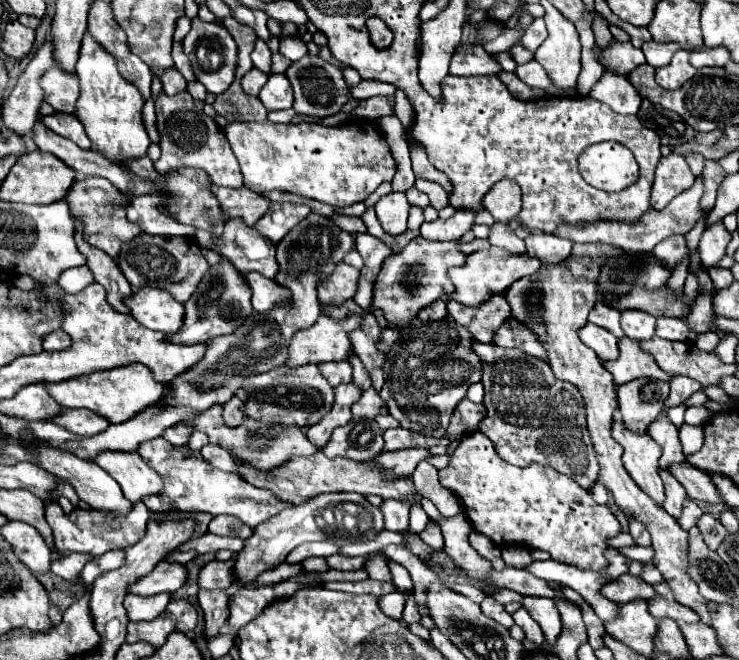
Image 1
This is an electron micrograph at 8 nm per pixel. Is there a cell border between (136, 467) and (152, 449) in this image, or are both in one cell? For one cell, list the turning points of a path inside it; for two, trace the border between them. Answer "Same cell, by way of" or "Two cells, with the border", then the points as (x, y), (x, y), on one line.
Two cells, with the border (137, 451), (141, 458), (144, 458), (145, 462), (161, 477), (164, 484), (162, 492), (159, 492), (157, 495), (145, 496), (141, 503)

